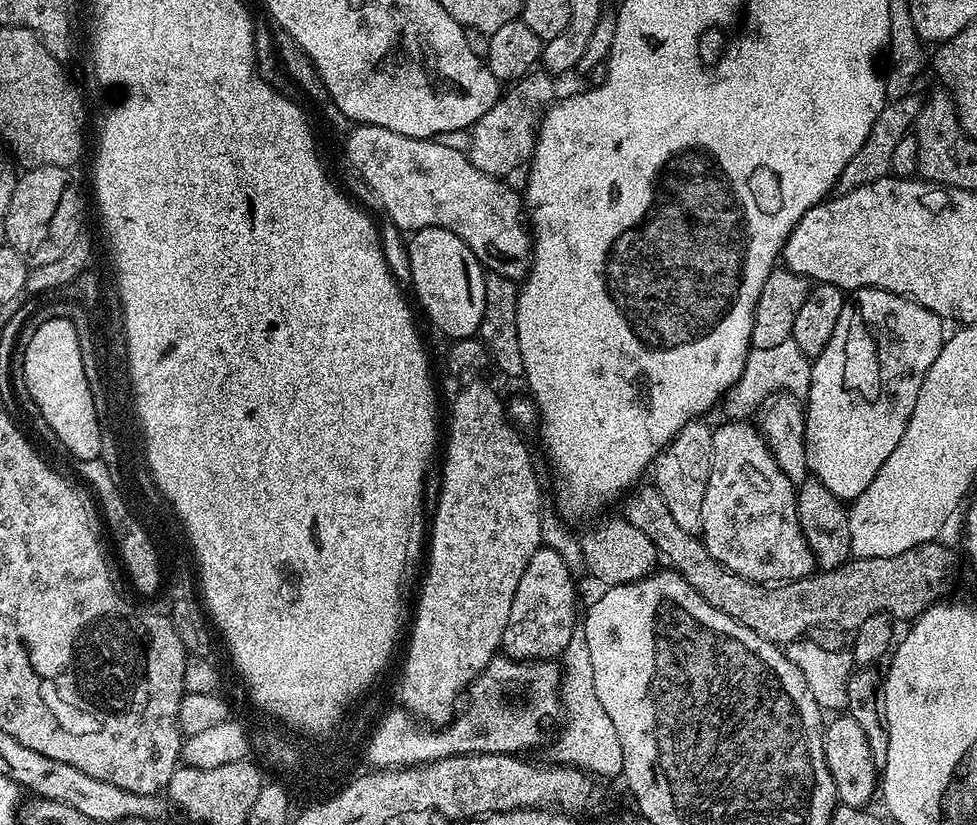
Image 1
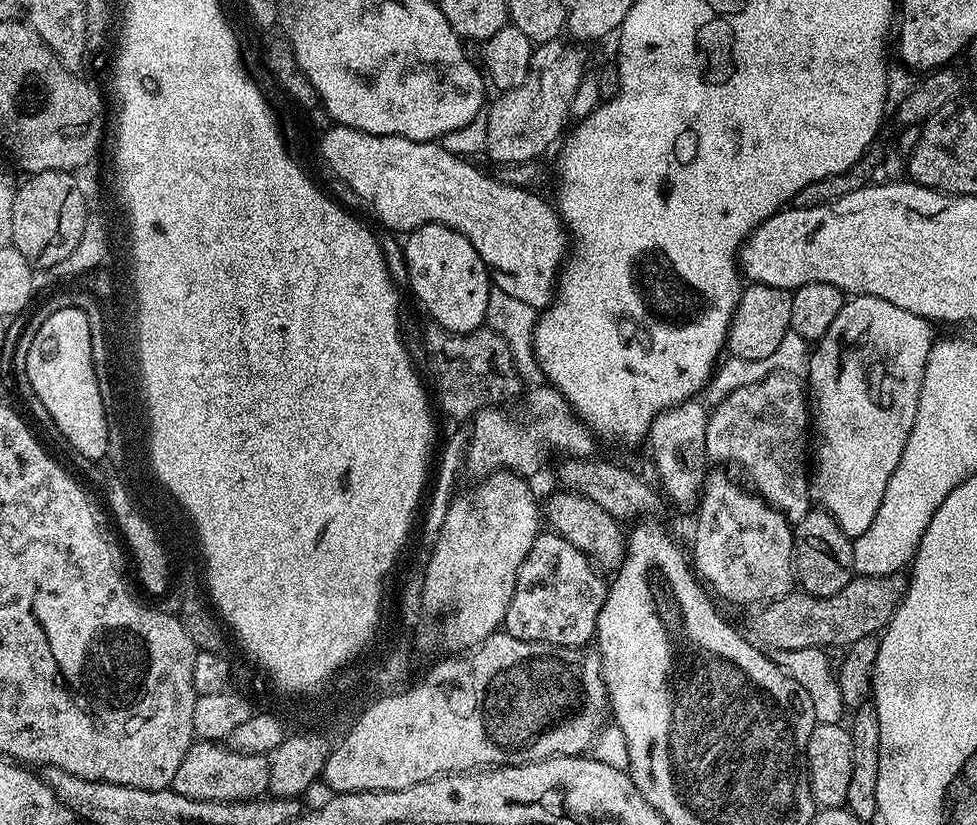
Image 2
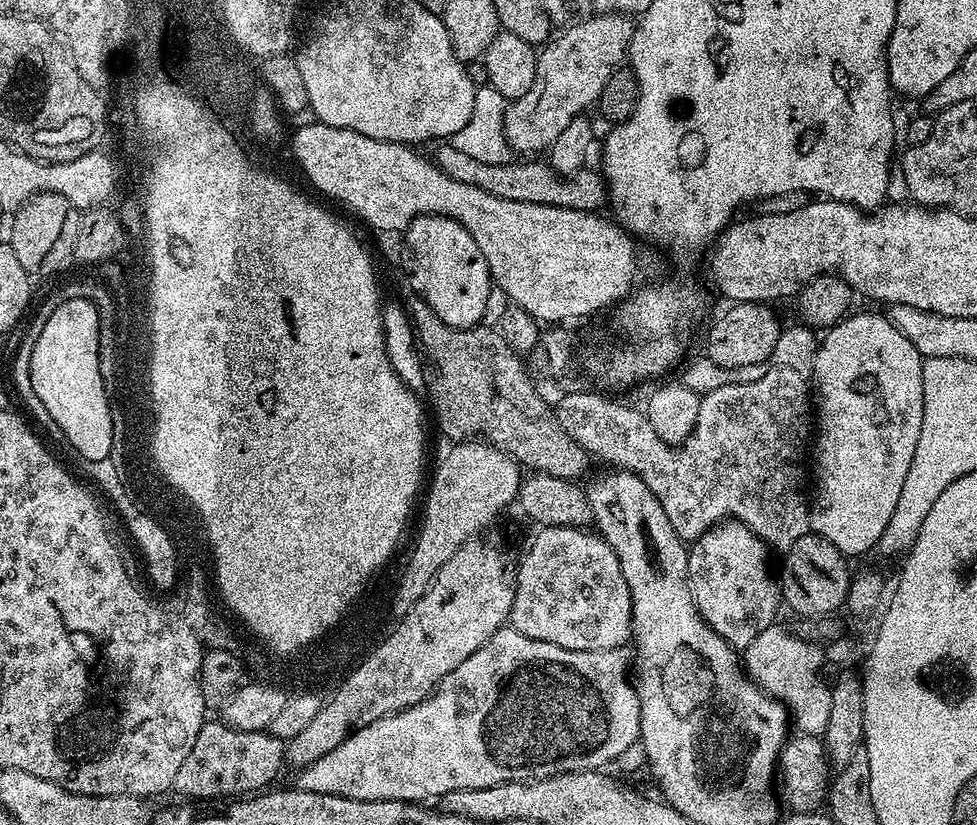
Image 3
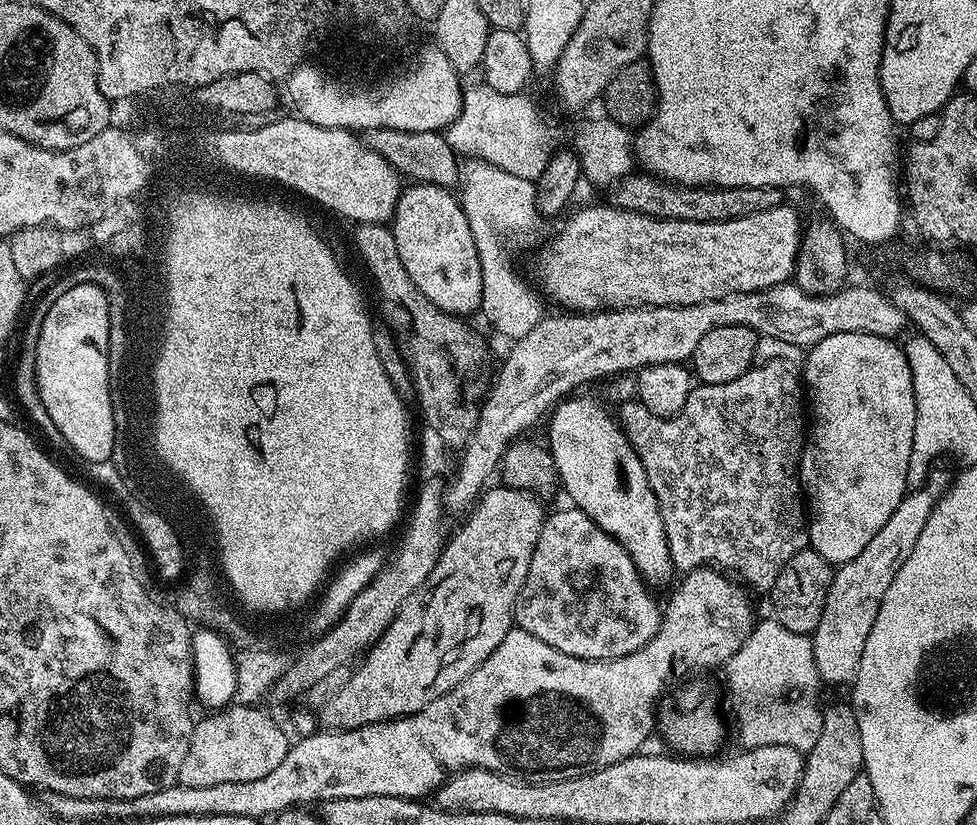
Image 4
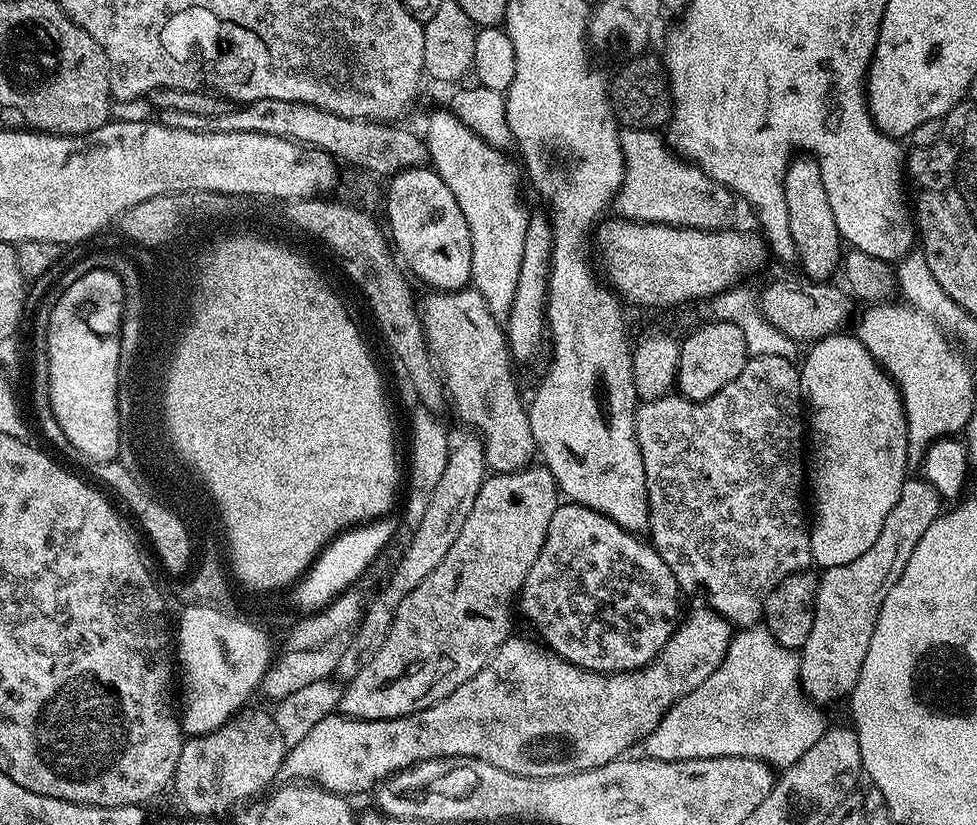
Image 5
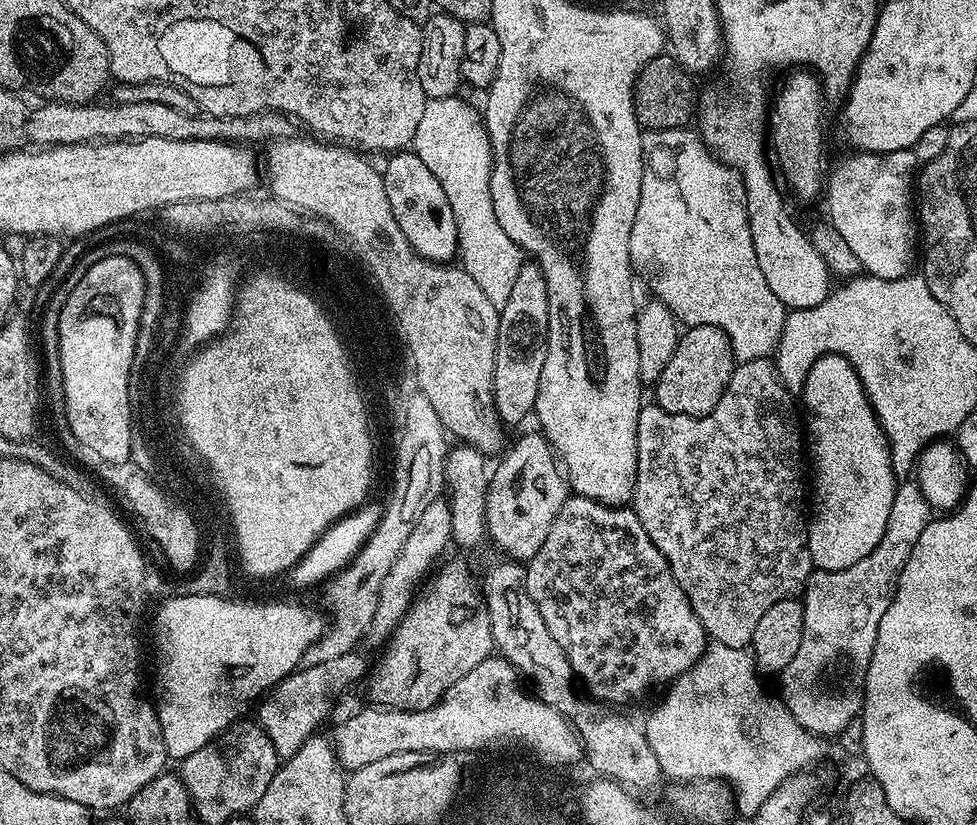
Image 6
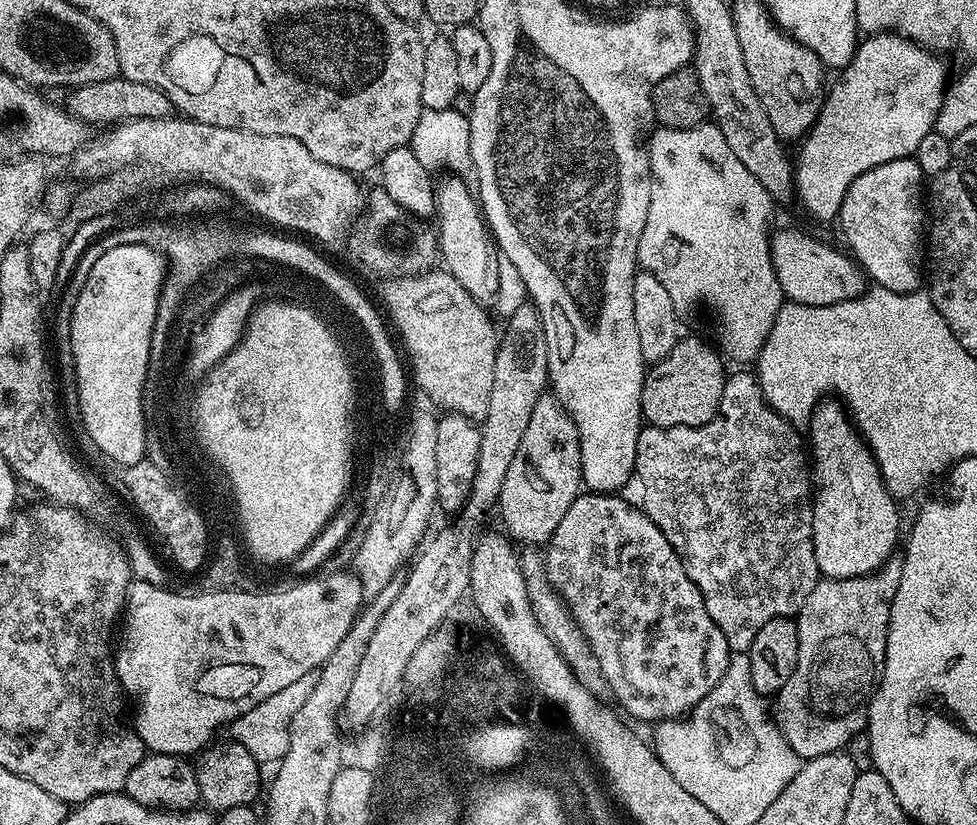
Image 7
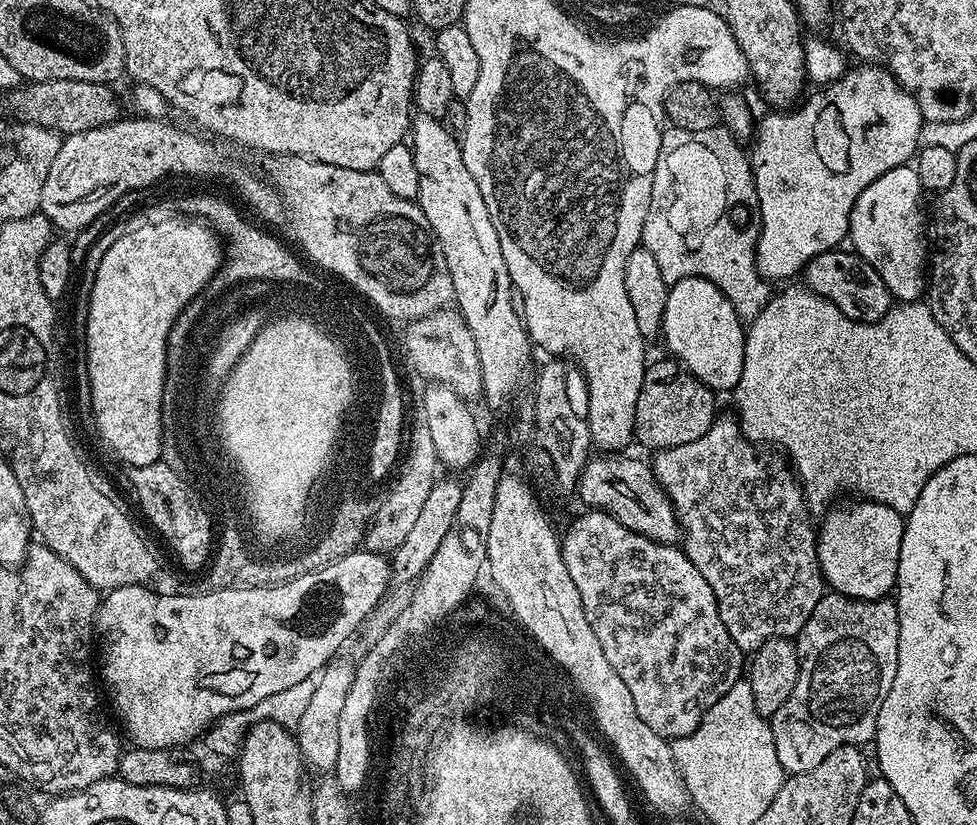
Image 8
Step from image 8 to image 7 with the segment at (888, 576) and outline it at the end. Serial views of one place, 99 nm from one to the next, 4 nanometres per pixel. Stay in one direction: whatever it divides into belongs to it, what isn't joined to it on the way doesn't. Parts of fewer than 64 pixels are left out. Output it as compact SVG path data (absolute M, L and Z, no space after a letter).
M825 398L817 404L806 431L810 441L810 475L814 485L812 541L821 577L845 580L877 572L897 551L902 532L900 536L897 501L884 485L871 448L865 444L844 405L836 398Z

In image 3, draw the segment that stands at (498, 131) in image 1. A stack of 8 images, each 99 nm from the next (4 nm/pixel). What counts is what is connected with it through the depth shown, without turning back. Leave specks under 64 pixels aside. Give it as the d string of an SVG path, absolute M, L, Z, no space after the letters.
M595 13L592 16L560 35L557 33L539 49L533 85L522 98L511 101L505 110L505 138L513 153L540 154L540 151L551 149L566 125L597 103L607 78L623 63L632 41L633 21L623 13Z

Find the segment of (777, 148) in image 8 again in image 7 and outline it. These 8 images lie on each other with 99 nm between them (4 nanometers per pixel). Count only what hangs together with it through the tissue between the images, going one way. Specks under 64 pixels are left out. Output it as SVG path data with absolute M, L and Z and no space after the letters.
M894 32L868 34L857 43L856 52L852 56L851 62L837 75L840 77L837 78L836 85L834 85L833 88L831 85L831 87L827 89L824 105L818 114L818 118L814 122L812 131L808 133L805 139L799 141L798 148L800 148L800 153L794 156L795 199L814 219L835 221L837 217L839 217L844 196L850 190L854 178L866 174L866 170L874 170L874 166L882 166L886 162L907 160L915 157L916 151L918 150L918 142L922 142L922 138L926 138L926 134L933 132L936 127L936 119L938 118L940 107L944 101L946 85L949 83L948 68L940 60L943 59L941 59L937 53L923 48L921 44L915 44L913 40L907 40L905 36L898 36Z

